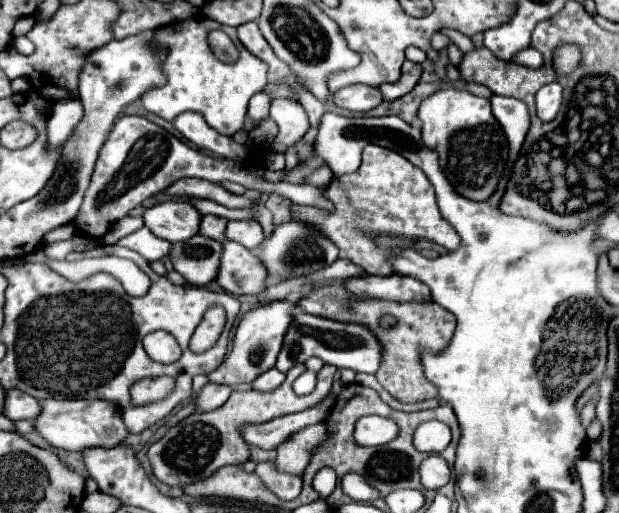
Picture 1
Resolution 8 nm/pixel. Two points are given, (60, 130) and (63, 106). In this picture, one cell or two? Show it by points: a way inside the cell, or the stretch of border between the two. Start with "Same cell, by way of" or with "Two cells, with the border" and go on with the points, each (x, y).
Same cell, by way of (63, 118)

